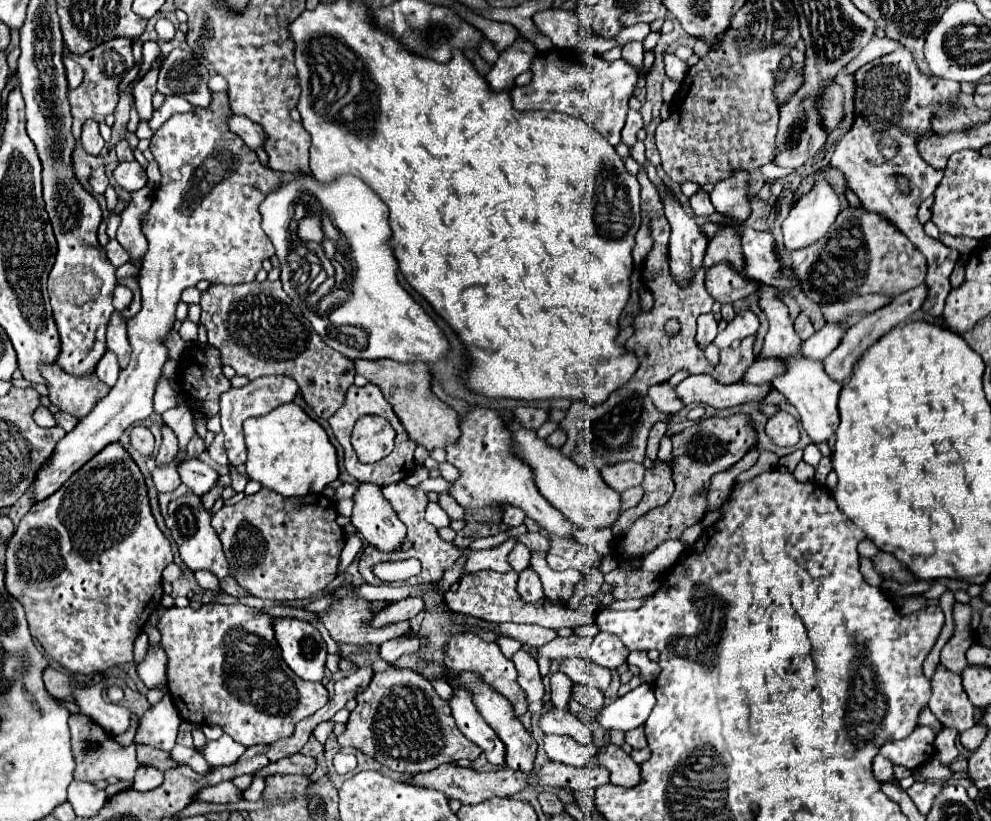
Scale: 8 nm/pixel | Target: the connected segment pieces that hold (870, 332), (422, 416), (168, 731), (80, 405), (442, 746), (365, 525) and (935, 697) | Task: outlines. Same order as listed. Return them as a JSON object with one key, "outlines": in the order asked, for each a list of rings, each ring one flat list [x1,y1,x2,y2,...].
{"outlines":[[[922,283,922,285,914,287,914,289,910,289,910,291,902,293,902,295,898,295,898,297,892,299,888,305,884,305,884,307,872,311,872,313,866,315,864,319,860,319,854,327,848,329,848,333,846,333,844,339,842,339,842,343,824,359,824,369,828,371,828,375,832,375,832,379,836,379,838,383,842,383,846,377,850,377,850,375,852,375,852,369,854,369,854,365,856,365,856,361,864,355,864,351,868,351,868,347,872,347,872,345,874,345,880,337,884,337,892,327,906,323,906,321,912,317,914,311,920,311,926,297,928,297,928,287,926,287,926,283]],[[358,359,354,363,360,375,364,375,366,379,370,379,370,383,382,389,384,397,392,405,396,417,406,427,412,441,432,451,434,447,446,447,448,443,454,443,460,437,458,415,450,405,446,405,432,393,426,363,420,363,420,361,418,363,398,363,392,359,378,359,378,361]],[[164,695,160,703,156,703,138,723,138,733,134,743,144,743,156,749,172,751,178,735,182,719,178,715,176,705,172,703,170,695]],[[58,363,44,365,40,371,48,381,50,401,78,419,92,411,94,403,110,391,110,387,104,387,94,375,88,379,72,379,72,375,64,375]],[[388,667,386,671,376,671,372,675,372,681,366,687,366,691,356,695,356,701,358,701,358,705,350,713,350,717,346,721,346,731,338,737,338,743,342,747,354,747,394,771,400,771,406,775,426,773,444,763,452,763,458,759,474,761,482,753,470,739,466,739,460,733,460,729,454,723,450,705,438,697,438,693,430,685,430,681,426,681,422,675,418,675,412,669]],[[360,483,354,495,352,525,364,535,364,539,382,553,394,553,406,539,406,527,384,499,380,487,372,483]],[[938,669,932,679,930,709,944,727,956,727,960,733,974,727,974,707,962,687,962,677]]]}

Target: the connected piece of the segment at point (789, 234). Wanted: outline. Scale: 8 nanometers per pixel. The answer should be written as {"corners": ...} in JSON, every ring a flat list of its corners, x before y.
{"corners":[[816,181,814,187,794,203,790,215,782,223,784,247,788,251,796,251,824,237,838,213,838,193,828,181]]}

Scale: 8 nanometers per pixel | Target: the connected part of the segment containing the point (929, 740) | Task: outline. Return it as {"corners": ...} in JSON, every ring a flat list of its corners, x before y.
{"corners":[[916,727,906,739,884,743,880,755,894,761,894,765,918,769,934,757,934,739,936,731,932,727]]}

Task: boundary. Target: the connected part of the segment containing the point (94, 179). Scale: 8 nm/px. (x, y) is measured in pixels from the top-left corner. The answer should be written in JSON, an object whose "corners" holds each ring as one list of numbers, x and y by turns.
{"corners":[[96,167,94,171,92,171,92,175,90,175,90,185,92,185,92,189,96,191,96,193,104,193,106,191,106,187,108,187,108,175,106,175,106,171,104,171,104,167]]}

